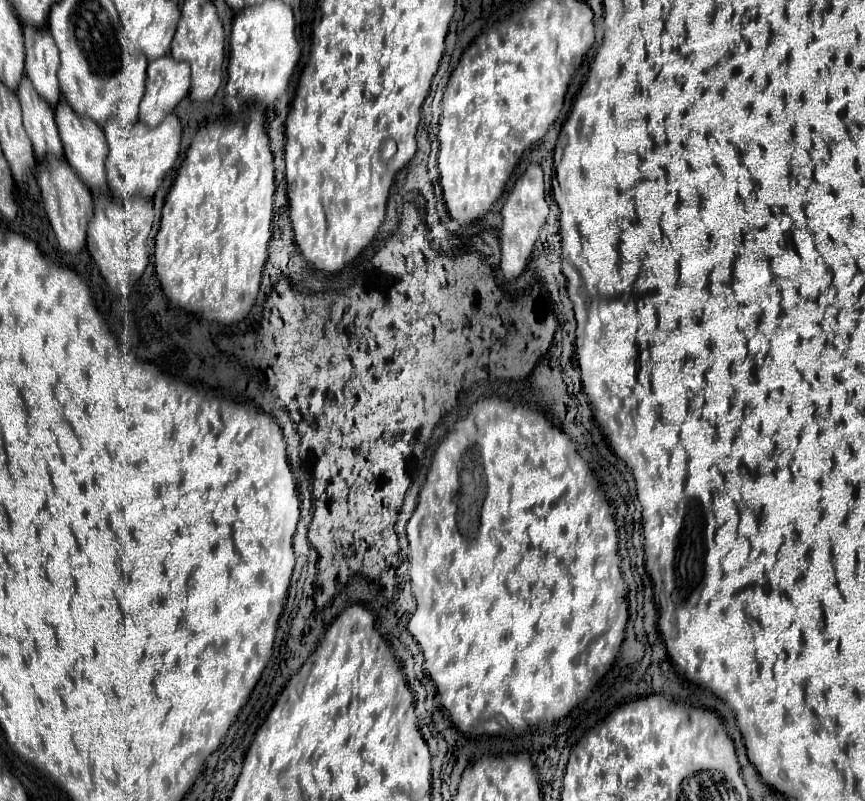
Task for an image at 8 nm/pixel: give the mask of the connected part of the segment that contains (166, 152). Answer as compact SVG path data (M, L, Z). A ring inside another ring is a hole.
M168 113L156 127L148 127L142 121L134 123L132 127L124 127L120 125L118 119L110 119L104 125L104 133L110 147L106 173L108 173L108 187L112 189L112 193L120 199L126 199L134 193L152 197L160 187L160 183L164 181L166 173L174 167L180 153L182 125L176 119L176 115Z

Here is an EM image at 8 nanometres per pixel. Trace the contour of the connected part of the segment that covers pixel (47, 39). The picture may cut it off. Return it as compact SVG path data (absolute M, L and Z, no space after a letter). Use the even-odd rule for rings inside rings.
M24 25L26 43L26 75L34 83L34 89L54 107L60 101L60 87L56 71L60 65L60 53L48 27Z

